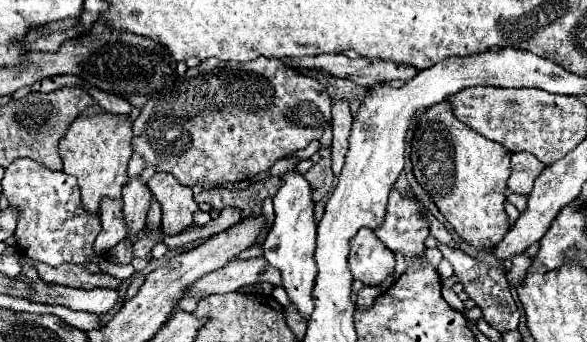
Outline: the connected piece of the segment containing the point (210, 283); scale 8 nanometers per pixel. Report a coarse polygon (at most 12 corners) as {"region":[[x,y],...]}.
{"region":[[264,258],[232,260],[202,276],[188,296],[226,294],[246,284],[282,286]]}

